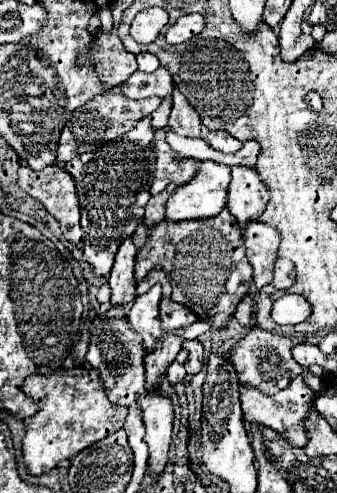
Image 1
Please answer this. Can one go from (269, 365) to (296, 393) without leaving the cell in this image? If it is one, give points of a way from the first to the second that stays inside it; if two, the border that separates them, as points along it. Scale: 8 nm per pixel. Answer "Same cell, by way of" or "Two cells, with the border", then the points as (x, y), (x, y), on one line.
Two cells, with the border (239, 384), (256, 388), (264, 395), (272, 396), (287, 389), (287, 386), (290, 386), (290, 383), (296, 377), (301, 376)

